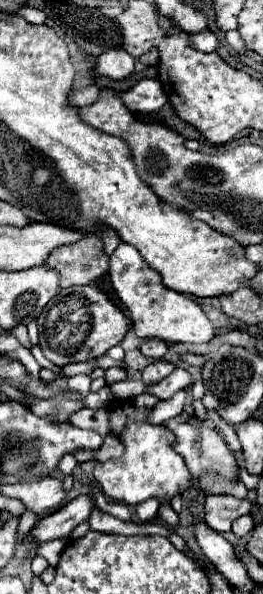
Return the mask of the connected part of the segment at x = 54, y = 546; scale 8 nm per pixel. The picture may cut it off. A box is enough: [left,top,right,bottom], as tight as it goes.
[31,541,67,567]

